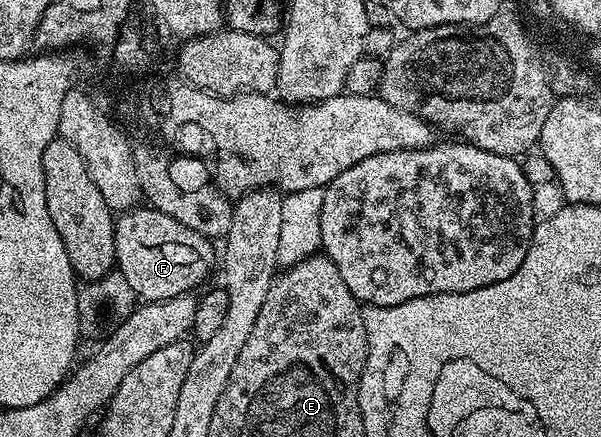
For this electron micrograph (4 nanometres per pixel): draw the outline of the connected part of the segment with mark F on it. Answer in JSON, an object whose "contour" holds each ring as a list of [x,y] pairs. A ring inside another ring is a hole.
{"contour":[[[136,207],[120,216],[115,222],[115,264],[117,272],[129,283],[129,287],[133,287],[136,298],[142,299],[144,302],[164,301],[165,299],[173,299],[182,293],[189,293],[198,290],[198,285],[206,279],[211,273],[211,268],[216,268],[217,253],[215,257],[215,249],[212,238],[201,235],[197,231],[193,231],[193,227],[185,227],[185,223],[181,223],[178,217],[170,217],[162,213],[160,209],[152,209],[150,207]]]}

